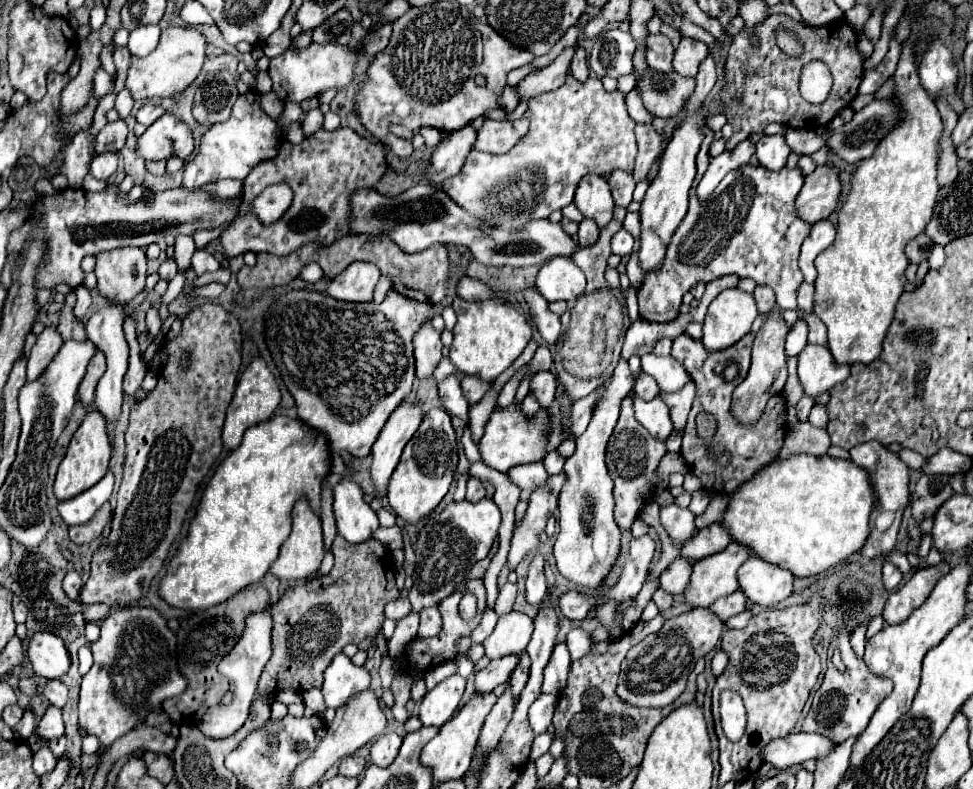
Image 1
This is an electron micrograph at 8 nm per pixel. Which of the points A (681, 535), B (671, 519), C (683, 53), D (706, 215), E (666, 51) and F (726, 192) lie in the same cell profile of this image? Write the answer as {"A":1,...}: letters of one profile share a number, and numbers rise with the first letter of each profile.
{"A":1,"B":1,"C":2,"D":3,"E":4,"F":3}

